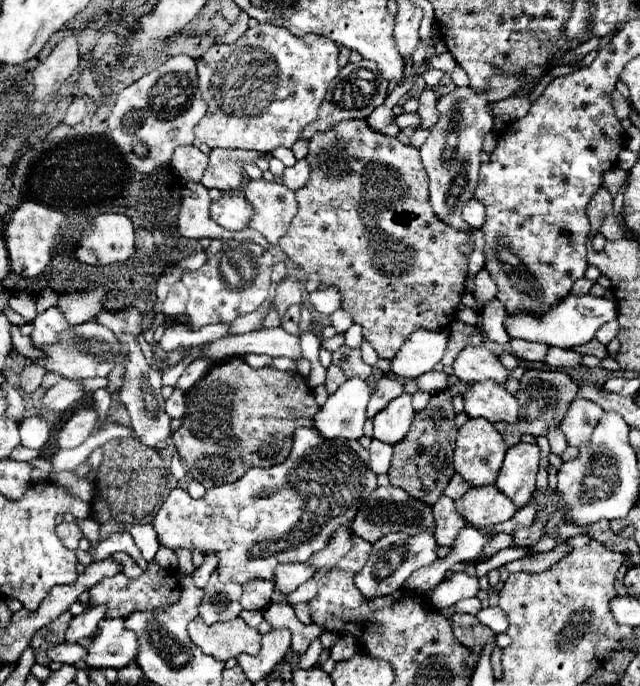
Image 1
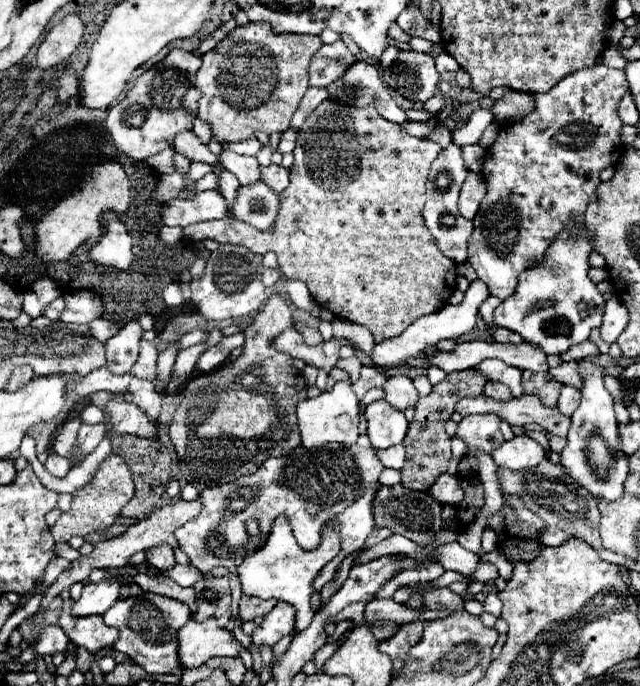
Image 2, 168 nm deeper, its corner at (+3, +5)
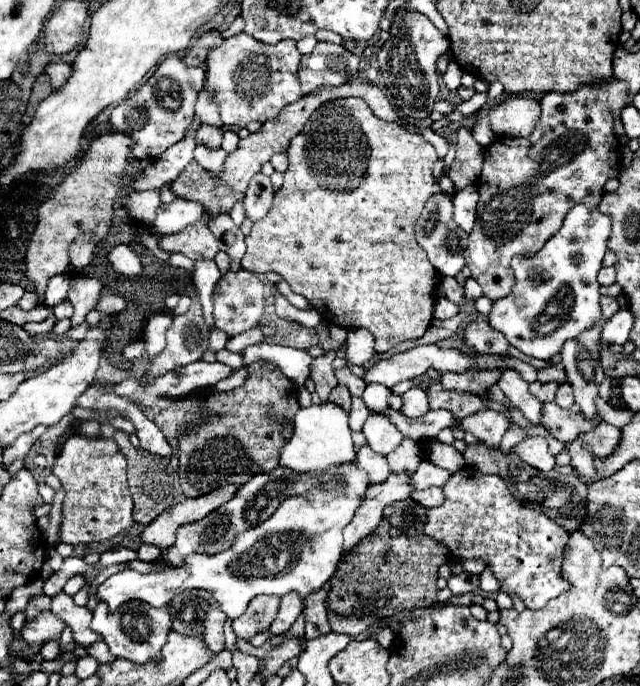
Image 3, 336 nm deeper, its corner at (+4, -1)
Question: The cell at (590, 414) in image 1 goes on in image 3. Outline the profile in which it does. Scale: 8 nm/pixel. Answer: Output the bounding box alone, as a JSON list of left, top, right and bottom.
[556,383,574,409]

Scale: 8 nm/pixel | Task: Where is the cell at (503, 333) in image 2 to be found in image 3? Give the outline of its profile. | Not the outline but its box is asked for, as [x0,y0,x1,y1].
[462,321,510,355]

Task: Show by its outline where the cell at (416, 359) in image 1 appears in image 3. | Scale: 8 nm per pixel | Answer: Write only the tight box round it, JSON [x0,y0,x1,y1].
[346,329,376,365]

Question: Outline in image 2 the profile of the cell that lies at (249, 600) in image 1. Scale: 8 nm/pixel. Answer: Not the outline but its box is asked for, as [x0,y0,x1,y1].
[239,597,275,621]

